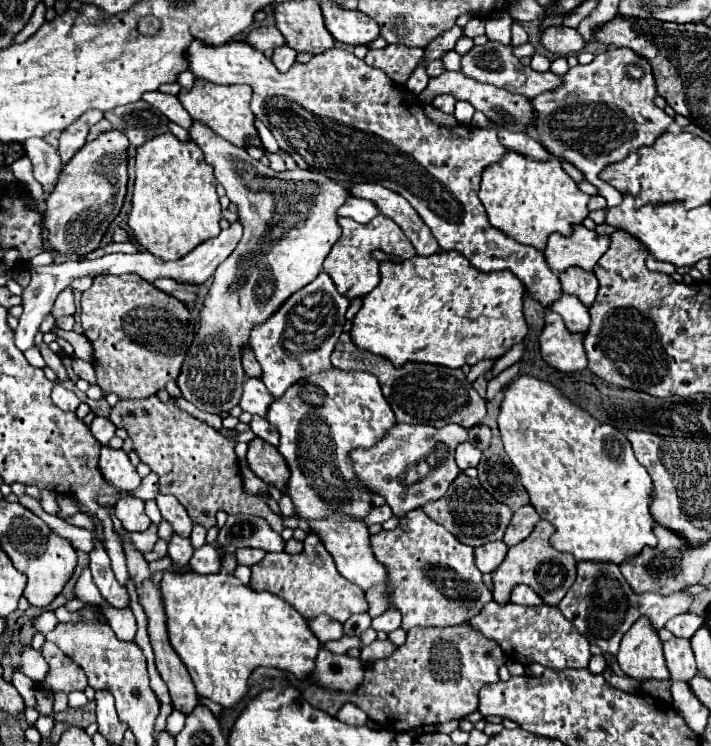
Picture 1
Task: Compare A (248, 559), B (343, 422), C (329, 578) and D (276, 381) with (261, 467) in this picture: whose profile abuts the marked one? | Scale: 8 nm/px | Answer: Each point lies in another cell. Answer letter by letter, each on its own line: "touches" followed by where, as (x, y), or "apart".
A: apart
B: touches (286, 466)
C: apart
D: apart

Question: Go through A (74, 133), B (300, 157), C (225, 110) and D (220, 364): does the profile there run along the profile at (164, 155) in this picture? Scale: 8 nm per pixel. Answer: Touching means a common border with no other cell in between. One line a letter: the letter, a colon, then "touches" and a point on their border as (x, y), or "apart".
A: apart
B: apart
C: apart
D: touches (204, 158)

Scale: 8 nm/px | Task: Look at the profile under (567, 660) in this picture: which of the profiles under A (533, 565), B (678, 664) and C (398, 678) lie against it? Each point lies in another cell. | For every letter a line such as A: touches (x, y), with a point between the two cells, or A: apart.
A: touches (500, 603)
B: apart
C: touches (488, 638)

